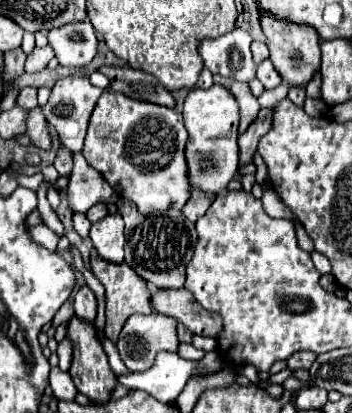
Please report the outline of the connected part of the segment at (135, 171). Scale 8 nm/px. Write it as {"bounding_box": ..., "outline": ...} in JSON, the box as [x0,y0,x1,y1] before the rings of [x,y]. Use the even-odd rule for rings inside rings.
{"bounding_box":[82,89,190,211],"outline":[[[106,89],[90,115],[82,155],[120,197],[134,201],[138,211],[182,209],[190,199],[184,155],[186,139],[188,131],[178,111]]]}

